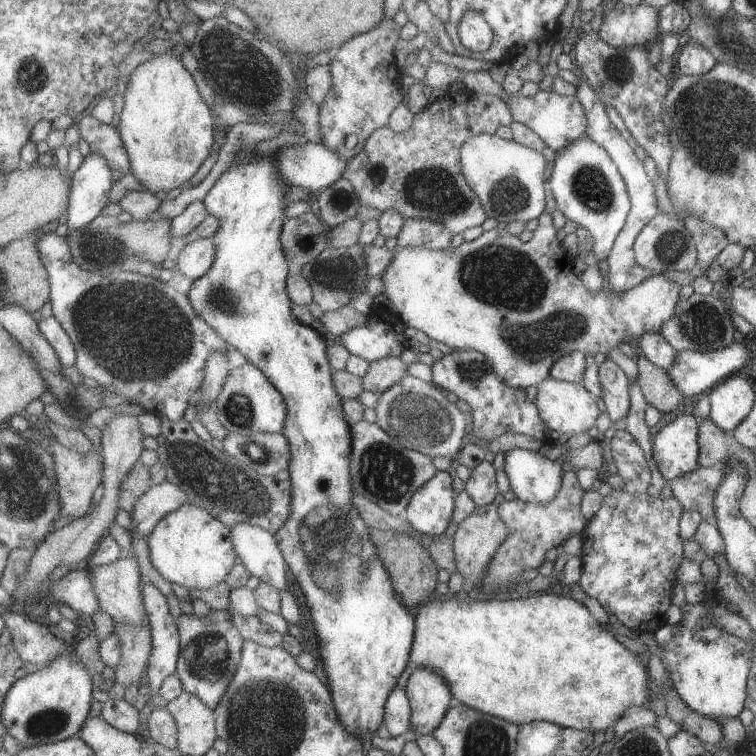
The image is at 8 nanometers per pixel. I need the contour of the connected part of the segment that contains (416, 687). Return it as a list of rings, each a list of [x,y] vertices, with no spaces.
[[[417,667],[409,677],[405,690],[413,710],[411,728],[416,731],[416,738],[433,734],[456,701],[445,680],[435,668]]]

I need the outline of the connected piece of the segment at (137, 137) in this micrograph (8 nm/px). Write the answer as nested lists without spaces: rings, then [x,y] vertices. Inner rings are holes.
[[[171,51],[153,54],[129,76],[118,125],[131,156],[131,173],[151,193],[161,196],[189,183],[211,156],[215,144],[215,114],[183,66],[181,56],[176,58]]]

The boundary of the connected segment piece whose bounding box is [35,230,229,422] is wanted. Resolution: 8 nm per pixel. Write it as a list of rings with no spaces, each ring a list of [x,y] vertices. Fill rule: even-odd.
[[[62,230],[49,231],[49,234],[35,233],[35,238],[50,275],[50,303],[54,316],[63,324],[77,350],[76,368],[113,394],[127,396],[129,409],[149,411],[171,422],[183,420],[192,397],[205,382],[211,354],[221,352],[228,356],[229,344],[195,311],[188,294],[180,292],[169,282],[137,272],[125,272],[121,268],[108,276],[86,272],[73,262]]]

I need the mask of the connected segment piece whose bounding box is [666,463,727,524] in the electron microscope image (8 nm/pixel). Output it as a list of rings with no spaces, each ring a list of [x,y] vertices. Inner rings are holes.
[[[719,463],[708,468],[698,467],[688,474],[667,482],[673,498],[684,510],[693,510],[705,522],[715,524],[713,514],[713,494],[719,486],[723,472],[727,472],[727,463]]]

